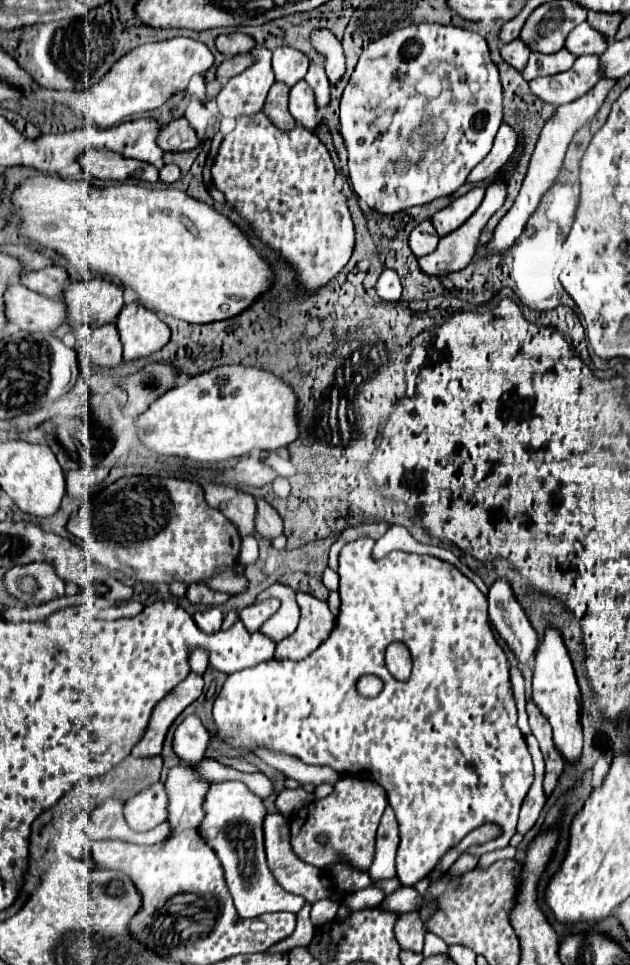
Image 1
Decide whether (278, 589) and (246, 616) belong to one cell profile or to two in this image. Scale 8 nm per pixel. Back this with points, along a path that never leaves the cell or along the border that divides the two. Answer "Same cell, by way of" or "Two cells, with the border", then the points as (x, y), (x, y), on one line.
Two cells, with the border (256, 602), (270, 598), (278, 598), (278, 601), (280, 601), (280, 608), (259, 628), (259, 631)

